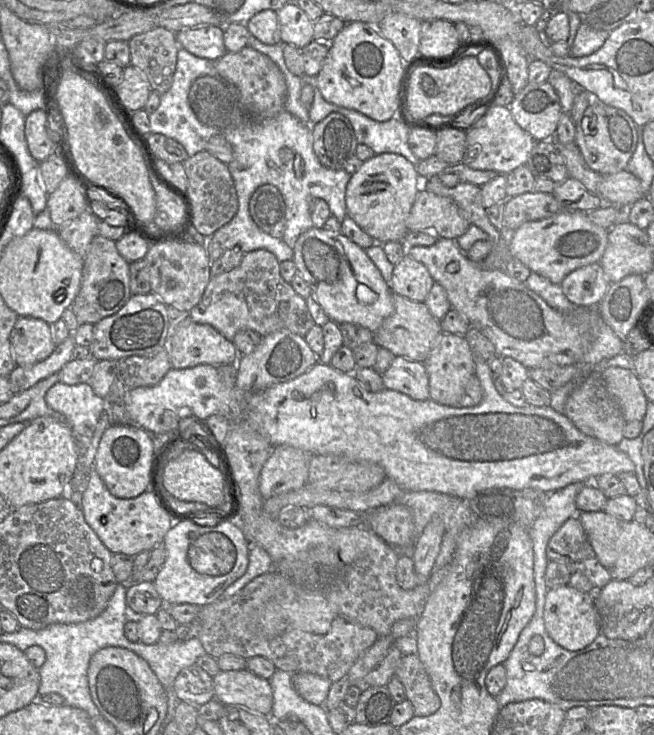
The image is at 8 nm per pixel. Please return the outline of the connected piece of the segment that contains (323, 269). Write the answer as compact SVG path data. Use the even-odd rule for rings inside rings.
M312 227L296 240L292 261L330 320L352 323L373 333L394 310L393 291L365 250L341 233Z

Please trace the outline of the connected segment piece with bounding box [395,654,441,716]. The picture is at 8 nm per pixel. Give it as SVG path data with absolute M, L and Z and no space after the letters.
M417 654L402 655L395 675L405 688L406 699L413 705L415 716L427 716L439 709L440 698Z

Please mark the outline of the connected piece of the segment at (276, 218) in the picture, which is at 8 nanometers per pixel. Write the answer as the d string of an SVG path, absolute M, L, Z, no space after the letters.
M259 186L250 198L249 212L263 232L274 238L282 238L286 225L285 203L275 186Z

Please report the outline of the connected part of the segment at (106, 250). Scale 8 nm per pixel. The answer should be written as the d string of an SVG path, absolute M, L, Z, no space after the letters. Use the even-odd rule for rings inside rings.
M96 235L88 246L83 260L80 289L71 304L76 320L81 324L96 324L117 313L132 296L130 271L127 262L117 251L116 241Z

